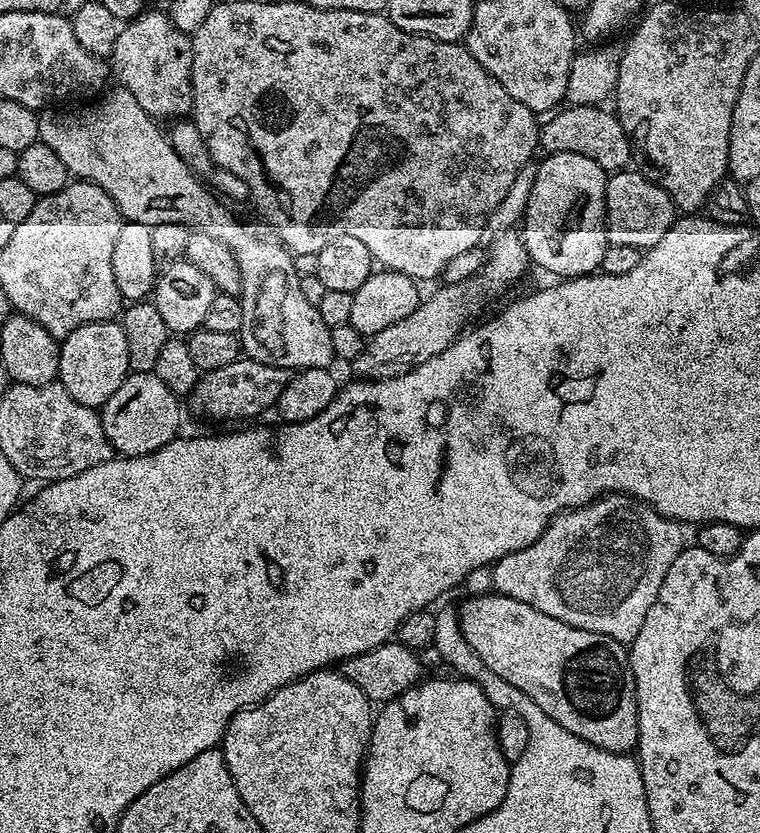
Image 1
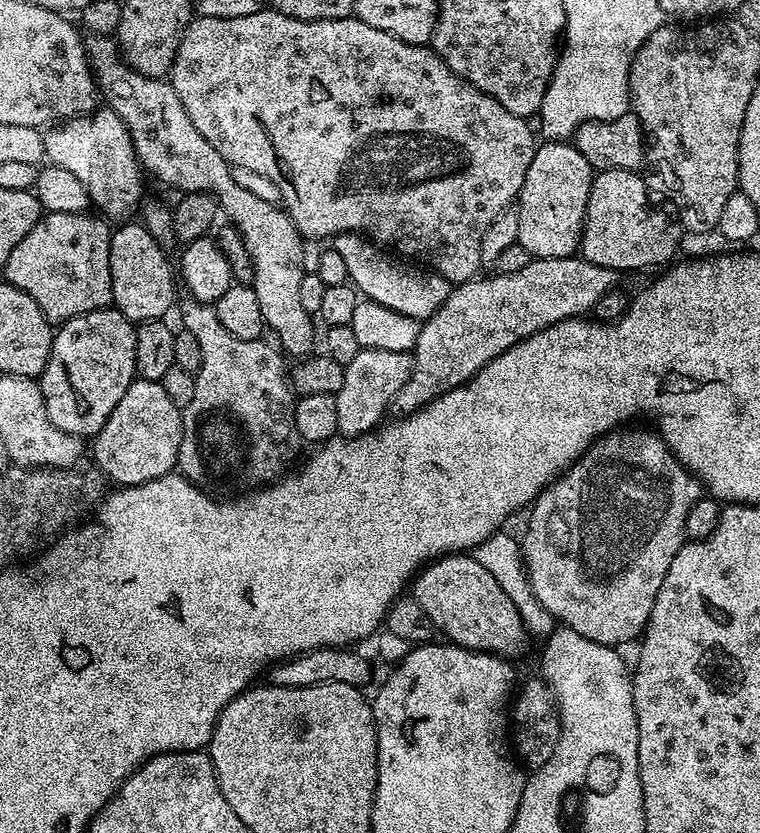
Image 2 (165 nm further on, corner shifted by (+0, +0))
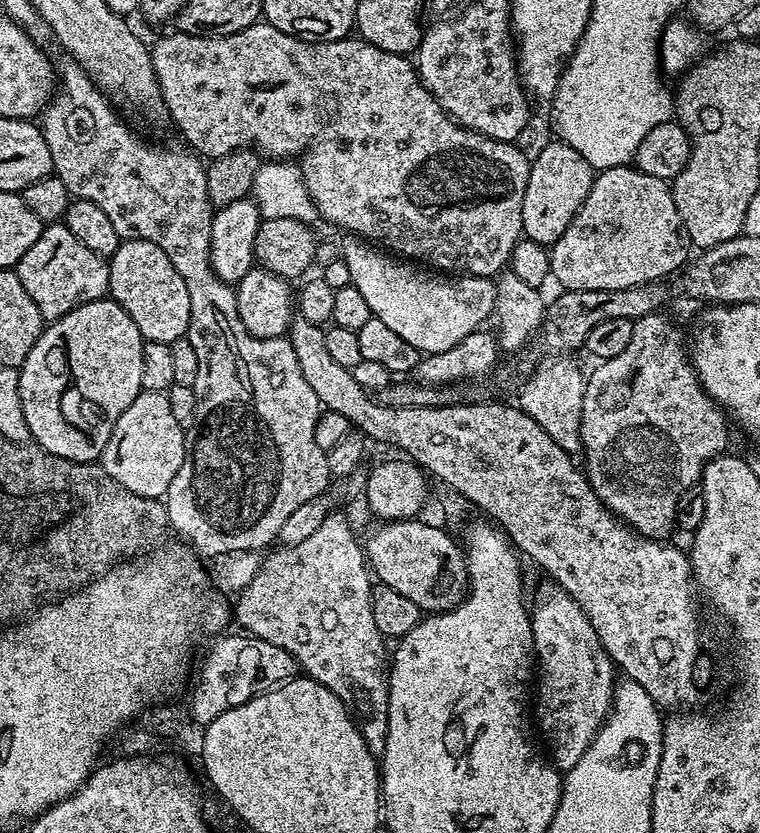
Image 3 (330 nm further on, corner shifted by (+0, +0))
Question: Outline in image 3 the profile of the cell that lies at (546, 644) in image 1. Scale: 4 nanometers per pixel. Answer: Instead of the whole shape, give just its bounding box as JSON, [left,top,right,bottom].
[366,518,468,613]

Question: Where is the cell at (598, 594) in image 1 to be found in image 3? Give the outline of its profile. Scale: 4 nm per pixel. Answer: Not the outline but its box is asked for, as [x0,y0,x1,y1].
[580,314,729,540]

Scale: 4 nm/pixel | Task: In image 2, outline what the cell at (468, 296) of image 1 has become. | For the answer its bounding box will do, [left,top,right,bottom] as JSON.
[335,348,413,437]

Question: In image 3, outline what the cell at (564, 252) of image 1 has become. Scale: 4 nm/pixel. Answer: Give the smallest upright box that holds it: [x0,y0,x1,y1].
[522,142,594,246]

